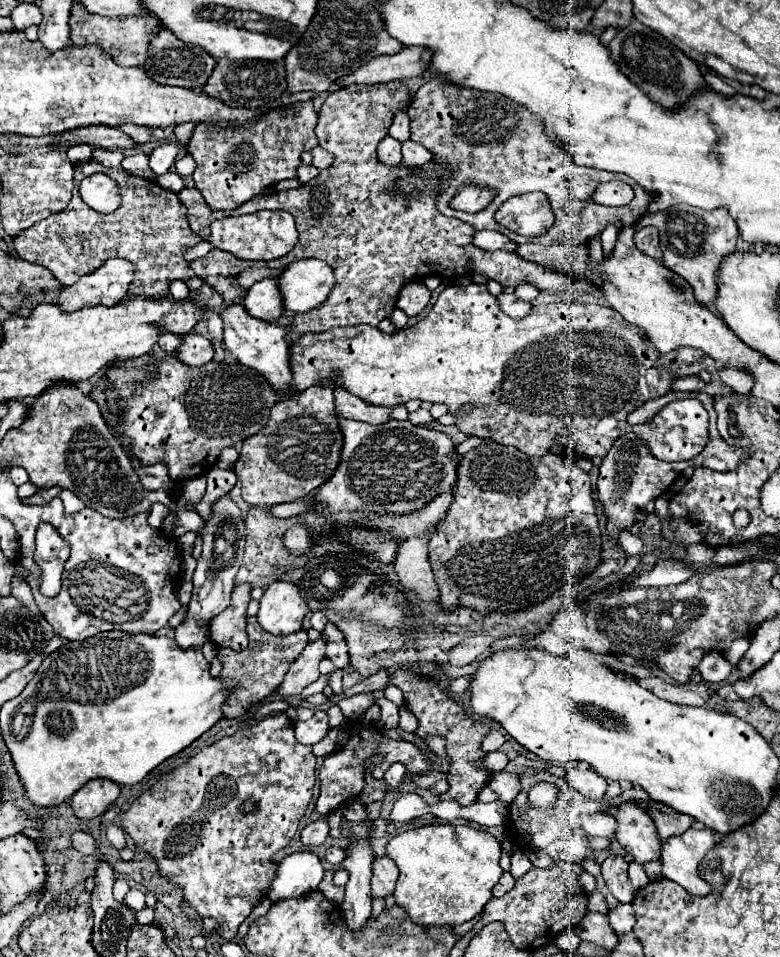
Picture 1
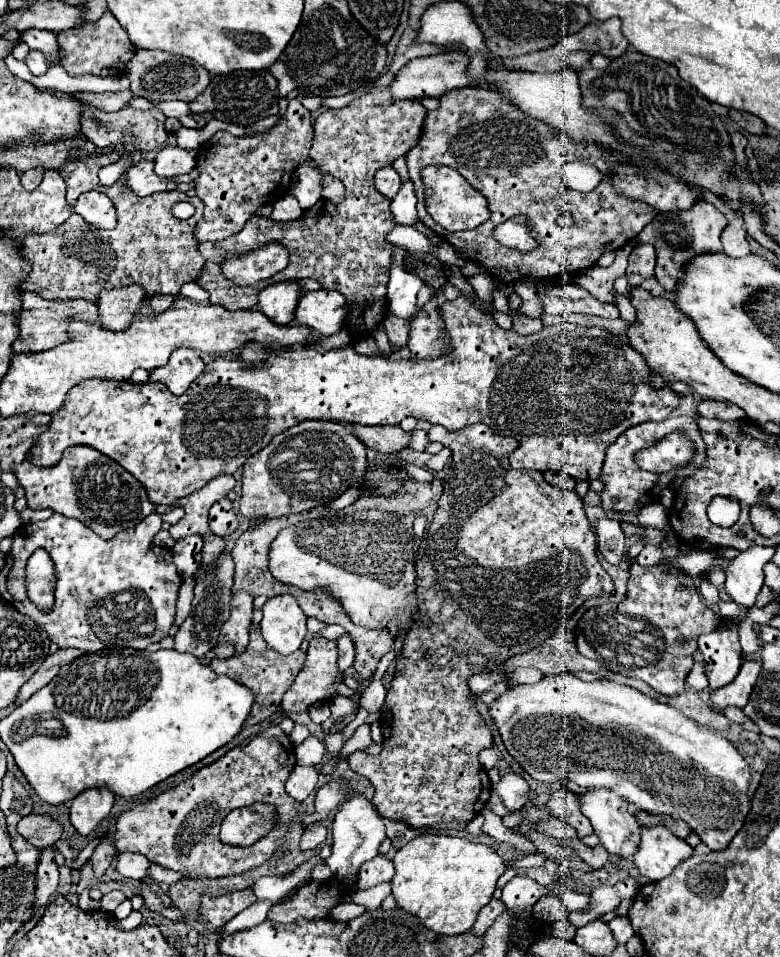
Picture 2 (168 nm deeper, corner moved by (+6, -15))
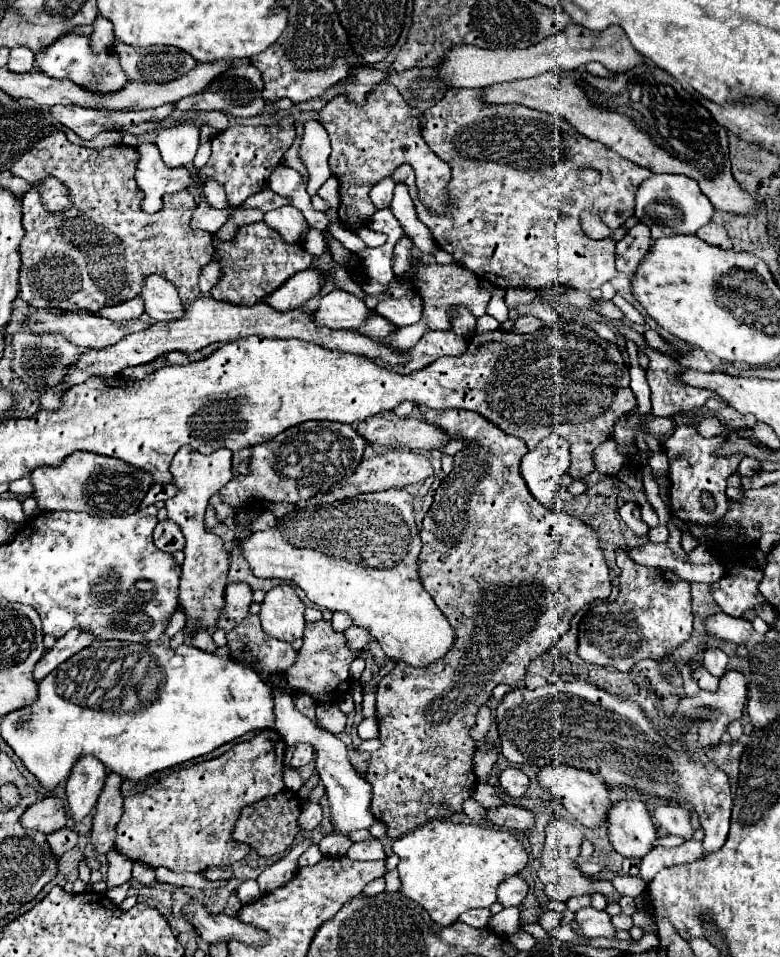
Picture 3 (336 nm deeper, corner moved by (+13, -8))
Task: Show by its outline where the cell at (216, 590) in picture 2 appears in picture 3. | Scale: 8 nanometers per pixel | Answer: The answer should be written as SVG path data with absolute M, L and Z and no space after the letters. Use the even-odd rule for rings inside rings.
M194 632L194 636L188 636L190 638L190 644L204 650L204 652L214 652L216 650L216 644L210 636L210 632Z

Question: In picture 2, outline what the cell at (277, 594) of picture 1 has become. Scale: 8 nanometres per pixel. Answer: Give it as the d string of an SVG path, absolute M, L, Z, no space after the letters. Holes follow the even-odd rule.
M289 593L271 597L263 605L261 633L265 641L279 653L295 653L307 633L307 615L299 607L297 599Z

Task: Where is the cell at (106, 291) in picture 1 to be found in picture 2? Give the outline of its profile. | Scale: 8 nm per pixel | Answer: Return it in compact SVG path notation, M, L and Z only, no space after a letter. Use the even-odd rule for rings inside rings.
M141 285L105 291L105 295L101 295L97 301L101 325L109 331L125 331L131 325L133 317L139 315L141 305L147 299L149 297Z

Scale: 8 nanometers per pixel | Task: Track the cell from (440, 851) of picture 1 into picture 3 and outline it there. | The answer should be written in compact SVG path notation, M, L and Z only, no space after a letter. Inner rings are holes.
M432 820L406 836L400 836L392 844L392 852L400 858L398 874L400 874L400 892L418 902L430 918L440 926L450 926L458 922L458 916L472 908L488 908L496 902L496 888L498 884L512 874L518 874L526 862L528 854L524 852L522 842L516 834L496 828L486 828L478 824L454 824L450 820Z

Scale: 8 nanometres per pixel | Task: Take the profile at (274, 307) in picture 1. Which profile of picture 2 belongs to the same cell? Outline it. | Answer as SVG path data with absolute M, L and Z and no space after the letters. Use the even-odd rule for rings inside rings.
M297 281L275 283L259 293L259 309L273 323L287 325L295 319L295 309L303 295L303 287Z

